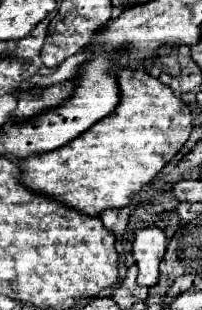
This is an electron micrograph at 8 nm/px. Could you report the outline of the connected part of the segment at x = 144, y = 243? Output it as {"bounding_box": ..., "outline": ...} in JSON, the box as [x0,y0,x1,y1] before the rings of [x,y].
{"bounding_box":[133,228,167,286],"outline":[[[141,228],[135,232],[133,240],[133,258],[139,268],[137,284],[153,286],[159,278],[159,264],[167,248],[167,236],[159,228]]]}

